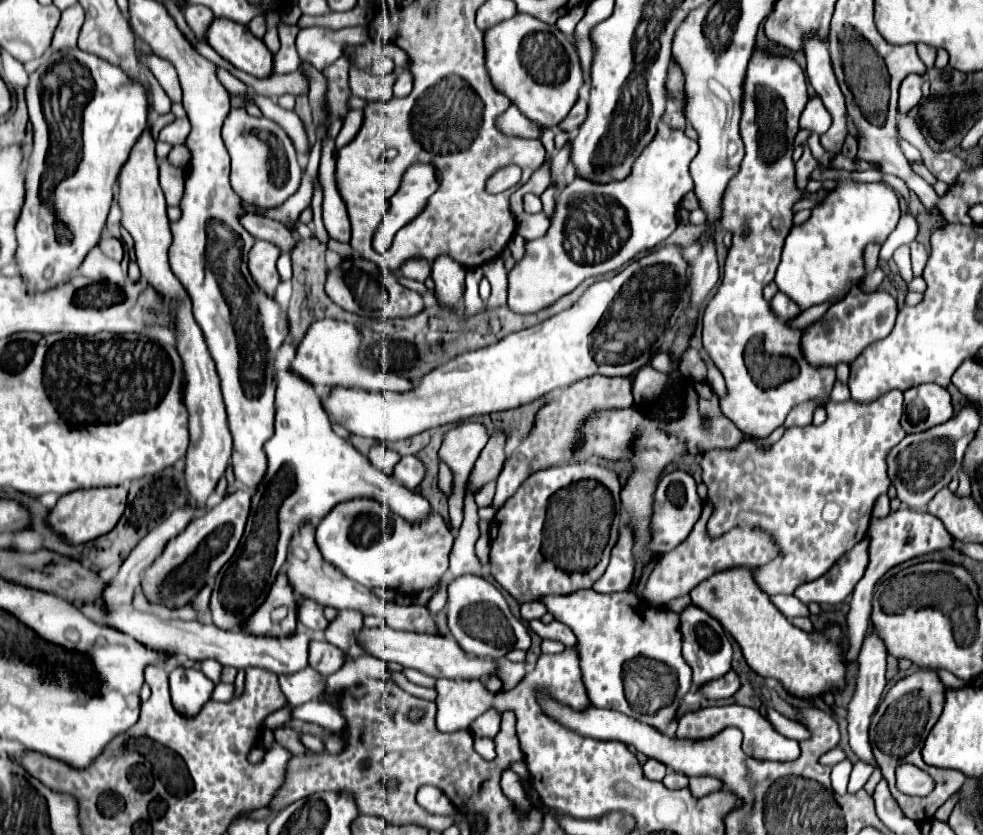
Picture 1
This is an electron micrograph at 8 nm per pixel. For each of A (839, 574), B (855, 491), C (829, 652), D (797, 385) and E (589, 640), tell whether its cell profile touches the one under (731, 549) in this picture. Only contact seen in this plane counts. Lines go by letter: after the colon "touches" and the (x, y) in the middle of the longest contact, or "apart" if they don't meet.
A: apart
B: touches (772, 541)
C: touches (718, 572)
D: apart
E: touches (652, 604)

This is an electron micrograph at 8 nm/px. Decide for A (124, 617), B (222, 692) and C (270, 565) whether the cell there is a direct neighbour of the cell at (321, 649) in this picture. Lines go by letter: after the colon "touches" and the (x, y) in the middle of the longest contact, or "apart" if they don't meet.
A: touches (308, 656)
B: apart
C: apart

